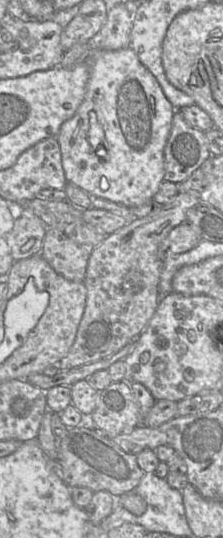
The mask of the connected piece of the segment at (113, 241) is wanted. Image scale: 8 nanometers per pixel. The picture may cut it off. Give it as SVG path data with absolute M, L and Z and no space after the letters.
M178 193L170 203L157 205L147 216L130 219L125 226L107 235L103 242L93 249L83 280L87 291L85 310L75 341L67 355L59 362L60 370L75 368L109 357L142 333L160 302L159 282L162 261L158 257L159 247L174 227L186 222L187 211L200 201L198 193Z

